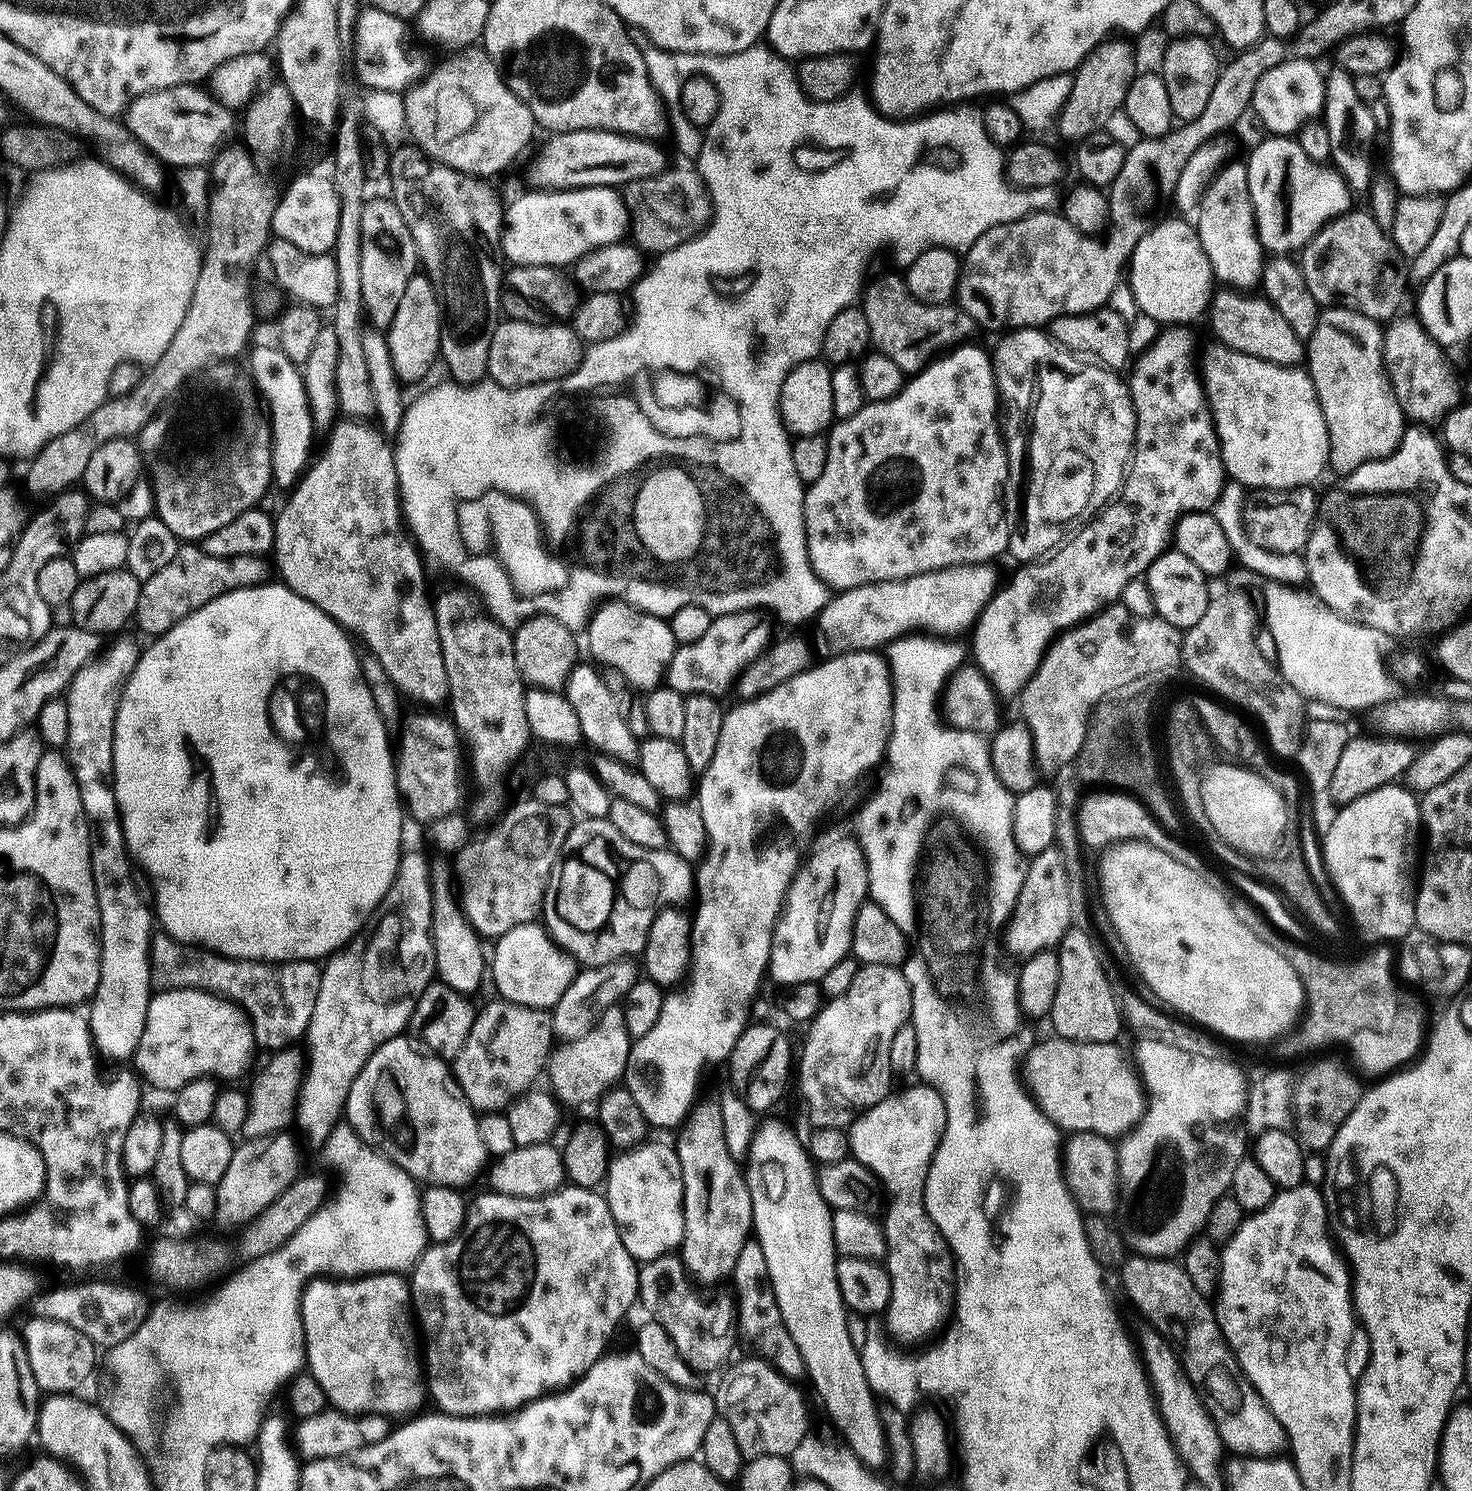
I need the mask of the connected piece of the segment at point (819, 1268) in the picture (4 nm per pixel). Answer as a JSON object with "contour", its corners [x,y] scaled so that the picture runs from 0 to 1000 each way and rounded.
{"contour":[[[522,751],[520,754],[518,752],[514,756],[507,778],[510,781],[507,783],[507,791],[511,804],[512,831],[518,836],[518,841],[520,841],[520,849],[523,854],[526,871],[529,871],[529,879],[531,879],[531,887],[534,887],[534,892],[537,892],[537,897],[539,897],[539,903],[542,903],[542,908],[545,908],[548,925],[552,925],[552,931],[554,933],[560,948],[565,952],[566,956],[571,960],[571,964],[574,966],[573,968],[575,973],[579,974],[582,980],[590,986],[598,985],[600,982],[601,984],[604,981],[603,968],[598,953],[596,937],[588,924],[588,919],[584,913],[584,906],[580,903],[580,900],[577,900],[577,892],[575,892],[577,879],[573,877],[573,871],[569,865],[568,856],[569,840],[567,836],[565,824],[566,811],[563,810],[563,807],[557,800],[553,779],[544,764],[543,766],[540,761],[529,751]]]}

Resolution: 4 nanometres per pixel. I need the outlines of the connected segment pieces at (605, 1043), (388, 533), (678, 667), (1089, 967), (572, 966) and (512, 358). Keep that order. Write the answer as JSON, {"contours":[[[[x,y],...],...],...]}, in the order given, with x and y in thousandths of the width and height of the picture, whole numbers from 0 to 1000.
{"contours":[[[[418,673],[409,679],[401,691],[395,693],[395,696],[387,698],[378,702],[371,714],[371,722],[375,724],[374,730],[378,738],[384,741],[407,738],[423,722],[429,699],[425,691],[423,675]]],[[[234,280],[226,285],[222,290],[222,292],[224,292],[223,296],[221,296],[220,301],[217,303],[217,307],[215,307],[215,306],[209,312],[208,316],[204,319],[198,329],[195,331],[195,333],[196,332],[196,336],[191,339],[190,344],[187,344],[188,357],[185,364],[185,370],[186,374],[188,373],[188,381],[190,383],[191,387],[190,386],[190,388],[194,394],[205,401],[208,401],[208,404],[216,406],[216,409],[221,410],[232,421],[239,425],[243,424],[247,429],[247,434],[249,437],[253,437],[257,441],[257,444],[260,444],[260,447],[262,447],[262,452],[265,452],[265,455],[269,458],[270,462],[275,467],[281,467],[281,469],[289,469],[291,472],[296,472],[298,469],[304,470],[305,469],[304,453],[303,452],[303,444],[300,441],[300,433],[298,428],[296,408],[292,402],[292,397],[291,400],[291,392],[288,390],[287,377],[289,378],[289,376],[287,375],[287,371],[282,362],[281,362],[278,355],[276,353],[272,337],[272,324],[269,317],[269,304],[264,293],[262,292],[257,286],[253,285],[252,287],[251,285],[247,284],[247,283],[248,282],[245,280]]],[[[513,410],[497,410],[487,413],[482,417],[482,423],[474,431],[461,433],[452,451],[453,461],[465,467],[491,467],[491,464],[498,461],[499,457],[520,435],[522,434],[522,421],[516,419]]],[[[729,621],[720,630],[719,641],[719,667],[716,667],[713,679],[713,685],[717,689],[717,694],[721,698],[732,698],[736,700],[756,700],[761,692],[761,687],[762,689],[762,673],[755,666],[755,660],[750,653],[744,632],[733,621]]],[[[366,619],[349,621],[343,628],[336,631],[337,636],[333,638],[333,657],[337,659],[340,669],[347,673],[374,677],[379,669],[385,667],[385,661],[391,655],[393,647],[383,636],[375,631]]],[[[340,214],[333,227],[332,252],[334,255],[342,260],[354,260],[387,252],[394,245],[395,229],[385,217],[375,217],[378,217]]]]}

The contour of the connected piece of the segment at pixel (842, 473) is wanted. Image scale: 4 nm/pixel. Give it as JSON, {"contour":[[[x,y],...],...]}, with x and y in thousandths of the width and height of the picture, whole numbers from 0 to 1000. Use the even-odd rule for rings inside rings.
{"contour":[[[661,229],[653,230],[651,232],[637,238],[635,241],[628,244],[624,249],[622,250],[622,252],[615,257],[614,260],[611,261],[610,264],[607,264],[604,268],[594,268],[588,270],[587,273],[583,275],[583,278],[566,284],[564,289],[562,290],[563,304],[561,304],[561,313],[558,315],[558,319],[556,319],[556,323],[548,325],[546,331],[546,355],[548,355],[548,361],[549,362],[549,376],[552,378],[552,381],[555,386],[563,392],[563,395],[573,396],[575,394],[582,394],[586,392],[593,392],[594,390],[615,389],[619,386],[629,385],[630,384],[637,384],[641,381],[650,381],[652,378],[671,378],[676,376],[676,373],[683,372],[683,371],[685,370],[685,347],[682,337],[682,326],[685,324],[685,301],[683,300],[683,293],[681,292],[680,285],[679,284],[677,285],[677,271],[678,274],[677,247],[675,246],[675,239],[672,238],[672,237],[671,239],[664,231],[660,230]]]}

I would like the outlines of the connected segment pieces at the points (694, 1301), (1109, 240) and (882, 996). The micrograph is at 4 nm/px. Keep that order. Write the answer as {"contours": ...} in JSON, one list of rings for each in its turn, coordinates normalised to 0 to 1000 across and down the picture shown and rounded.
{"contours":[[[[454,841],[448,842],[440,846],[434,851],[435,866],[433,867],[434,874],[438,875],[440,877],[446,877],[444,885],[448,887],[450,892],[455,895],[455,900],[461,905],[463,911],[469,917],[476,922],[484,920],[497,907],[497,896],[499,899],[499,889],[500,887],[500,876],[497,869],[495,869],[478,869],[473,863],[474,859],[469,855],[467,850],[465,848],[461,842]]],[[[804,82],[800,82],[791,91],[774,93],[772,95],[770,99],[768,97],[764,101],[762,114],[760,114],[760,119],[757,119],[754,125],[754,150],[749,156],[750,161],[745,161],[747,160],[733,156],[719,142],[704,141],[689,149],[670,154],[660,163],[654,174],[651,204],[656,211],[659,211],[661,216],[668,220],[682,220],[679,221],[707,220],[714,218],[719,212],[744,209],[755,202],[757,195],[762,190],[767,179],[769,169],[781,152],[780,142],[785,141],[785,136],[790,131],[796,132],[798,129],[800,117],[803,117],[803,111],[806,111],[806,109],[808,109],[808,103],[811,103],[810,99],[807,99],[807,86]]],[[[588,647],[582,649],[580,653],[580,659],[577,659],[577,664],[571,668],[566,668],[560,673],[560,677],[556,679],[548,687],[549,696],[546,698],[546,704],[542,706],[542,722],[543,719],[543,735],[546,737],[546,740],[549,742],[549,751],[552,757],[573,757],[575,757],[579,752],[588,746],[589,743],[592,743],[596,739],[599,739],[606,732],[606,724],[607,720],[605,715],[605,698],[607,693],[610,693],[612,688],[618,686],[620,681],[620,665],[615,659],[613,651],[607,647]]]]}

